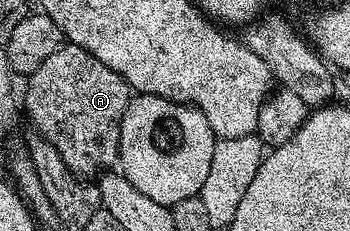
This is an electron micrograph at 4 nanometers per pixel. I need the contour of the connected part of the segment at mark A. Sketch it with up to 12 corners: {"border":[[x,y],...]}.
{"border":[[66,42],[28,76],[24,114],[64,166],[118,162],[131,88]]}

